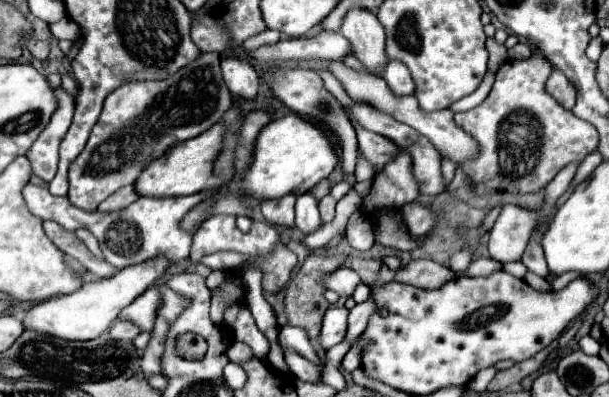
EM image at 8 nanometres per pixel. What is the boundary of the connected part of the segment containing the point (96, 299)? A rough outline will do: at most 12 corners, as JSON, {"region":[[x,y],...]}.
{"region":[[165,256],[39,302],[25,328],[93,340],[167,272]]}

